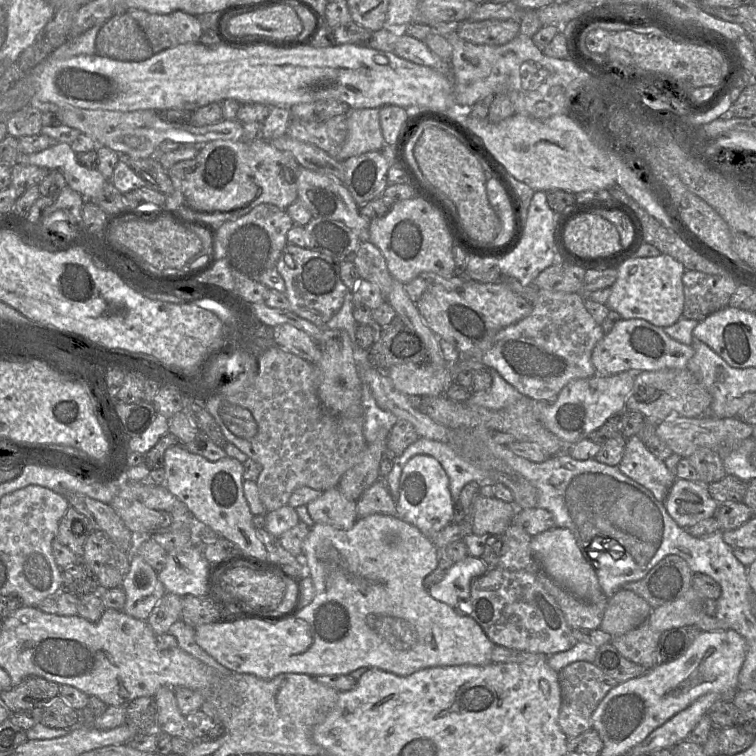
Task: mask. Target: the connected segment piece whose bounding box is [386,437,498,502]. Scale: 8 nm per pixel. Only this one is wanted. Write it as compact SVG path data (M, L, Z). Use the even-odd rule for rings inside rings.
M420 437L405 451L394 458L393 468L386 477L389 491L395 499L399 496L399 482L406 463L416 455L430 455L440 462L449 477L449 487L454 502L460 498L463 487L475 481L480 487L498 483L491 472L484 470L465 459L459 449L449 443Z

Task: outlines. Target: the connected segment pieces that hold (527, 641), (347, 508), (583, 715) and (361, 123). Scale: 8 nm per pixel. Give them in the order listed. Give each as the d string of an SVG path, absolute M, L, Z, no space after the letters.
M490 568L484 575L472 581L470 598L467 602L461 602L456 607L456 611L461 615L472 617L481 626L489 640L495 645L506 648L550 656L567 651L578 642L574 636L574 630L568 625L555 598L546 591L536 575L524 570Z
M338 487L322 492L306 506L315 523L331 525L338 529L350 529L358 519L357 501L346 498Z
M576 661L559 672L561 705L558 714L558 724L568 738L575 738L593 729L592 714L607 695L619 682L606 675L594 663Z
M380 108L350 109L347 117L347 137L338 153L338 161L366 152L381 151L386 145L380 126Z

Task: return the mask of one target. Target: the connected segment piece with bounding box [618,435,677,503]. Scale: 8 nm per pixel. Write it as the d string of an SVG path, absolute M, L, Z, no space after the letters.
M638 435L627 439L624 456L618 468L623 474L651 491L662 503L677 479L665 461L653 455Z

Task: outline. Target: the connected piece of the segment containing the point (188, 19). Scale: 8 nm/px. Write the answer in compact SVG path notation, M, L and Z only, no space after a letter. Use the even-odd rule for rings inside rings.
M133 8L126 12L142 29L154 54L181 44L199 43L203 33L201 19L181 11L153 14Z

